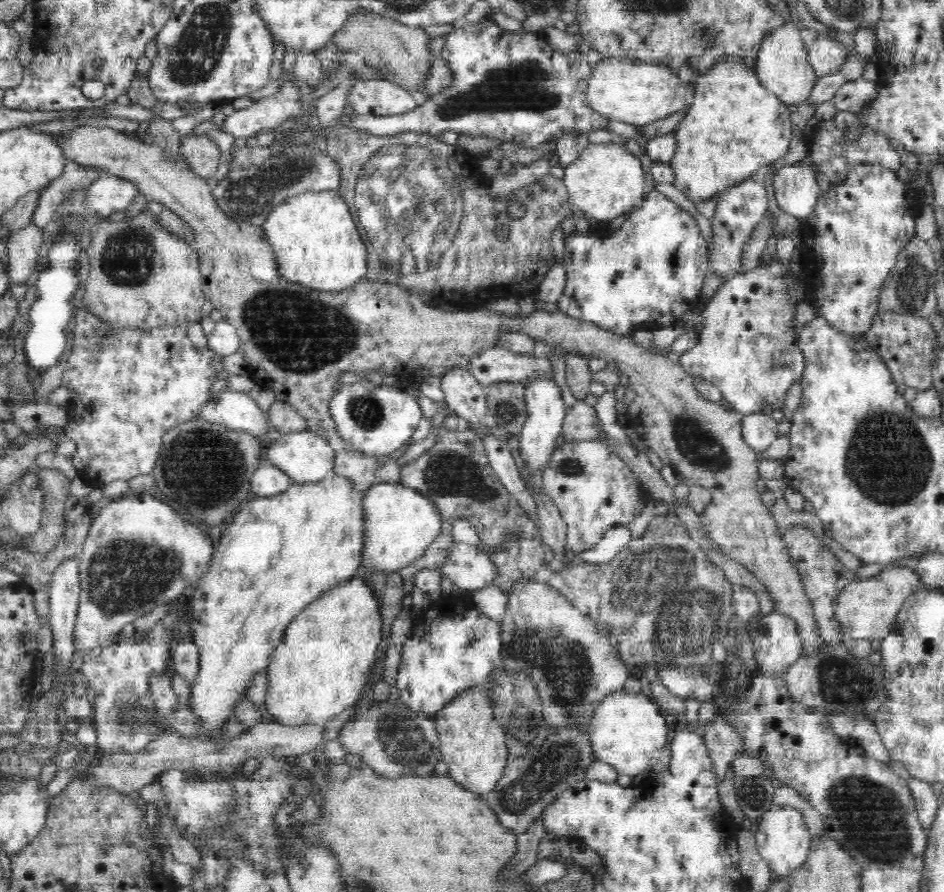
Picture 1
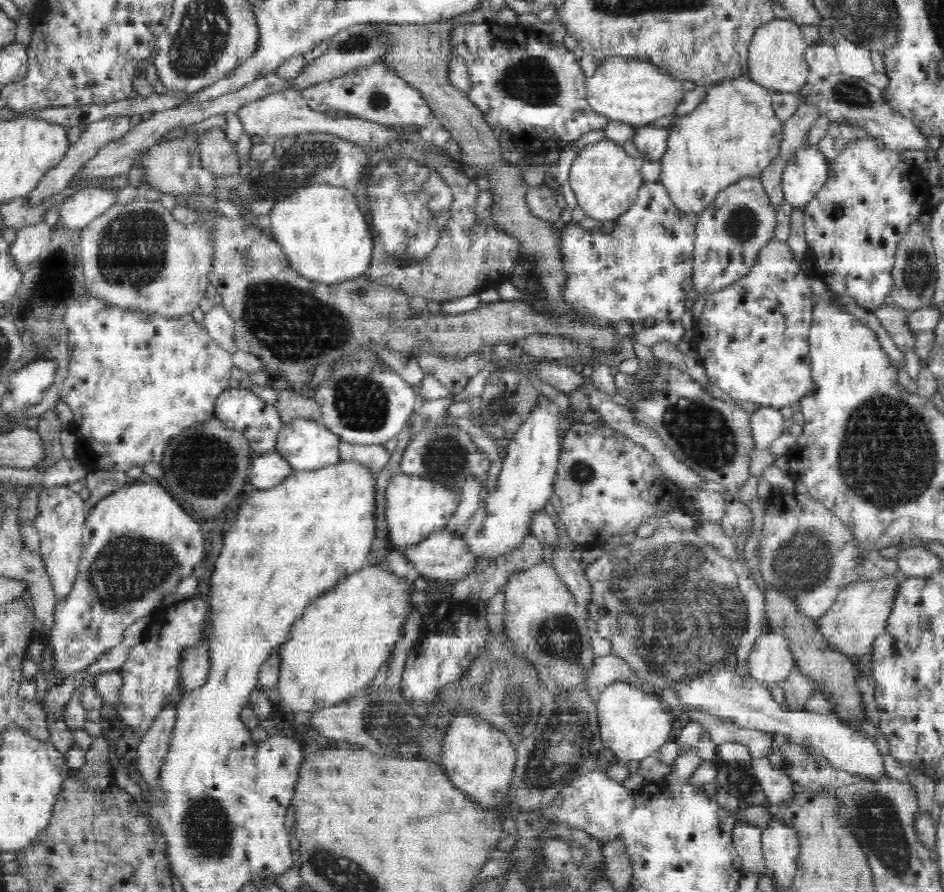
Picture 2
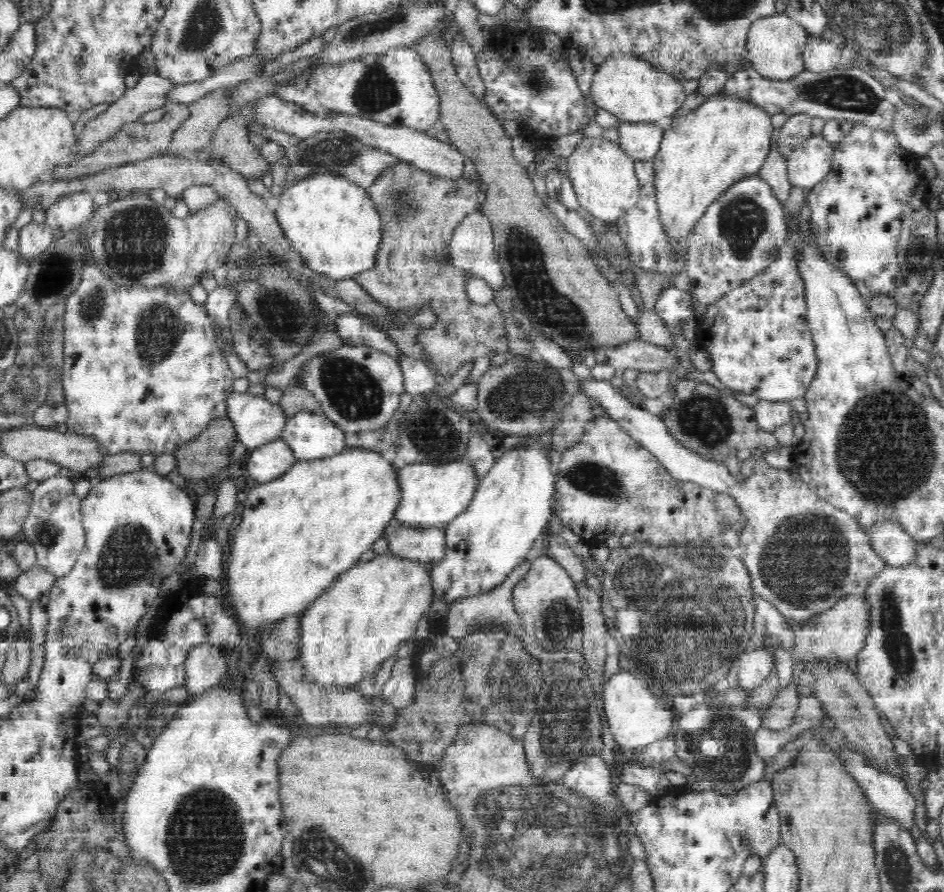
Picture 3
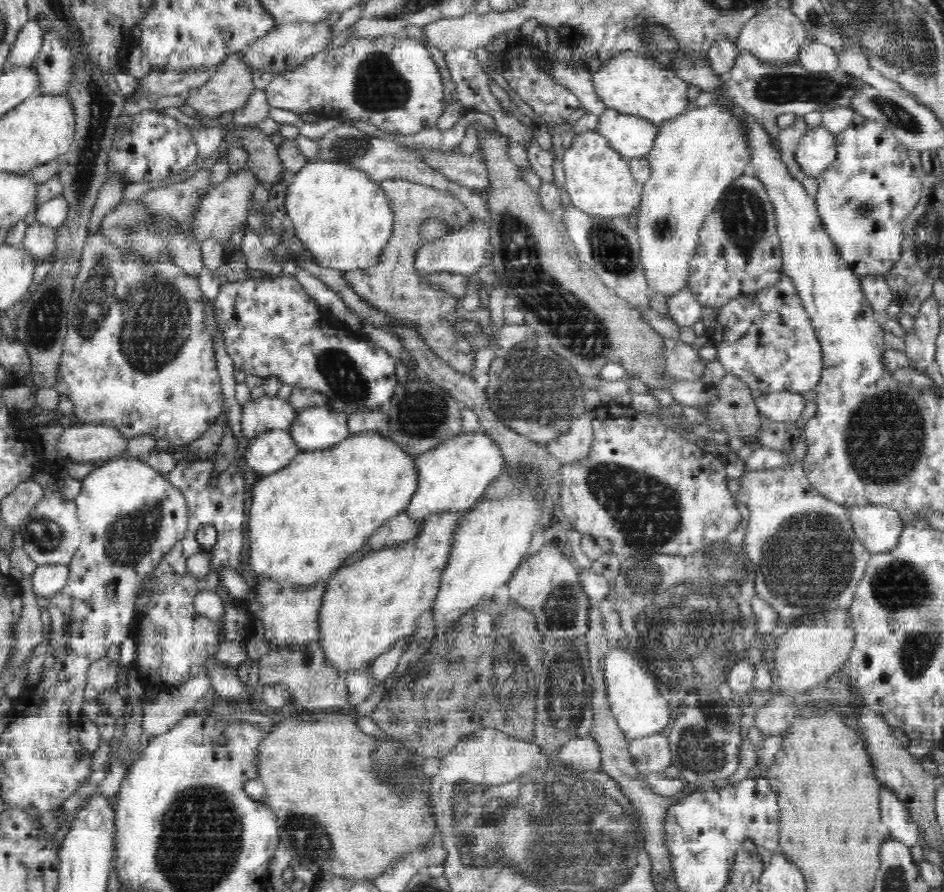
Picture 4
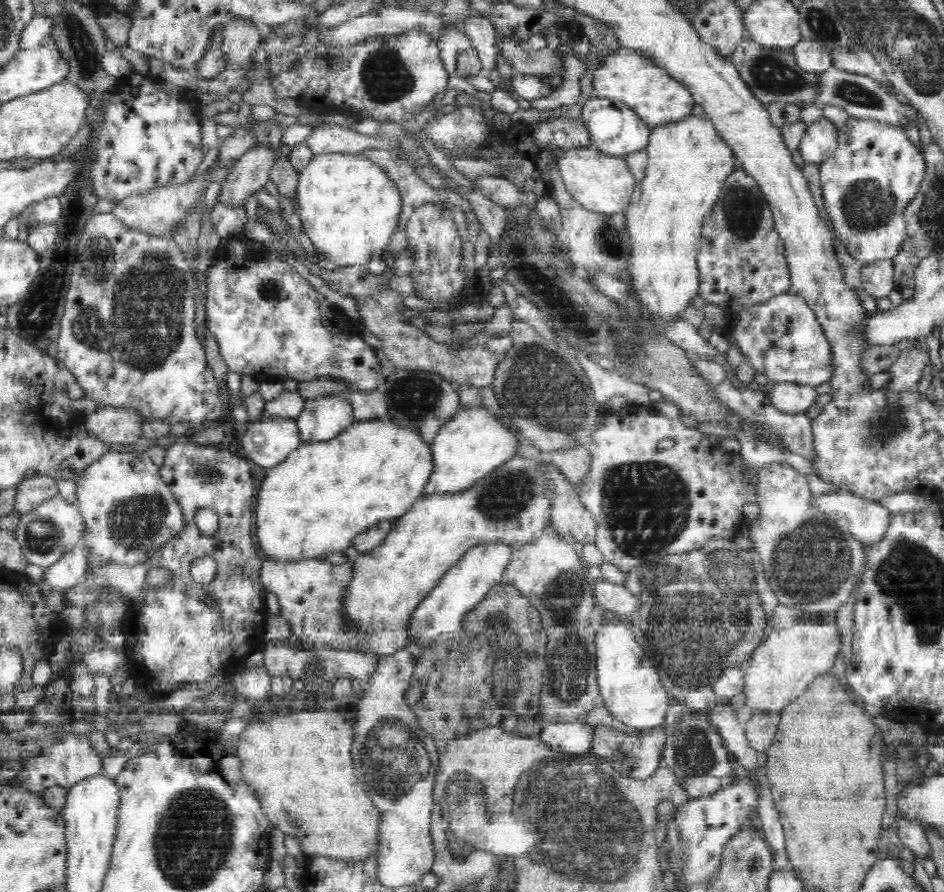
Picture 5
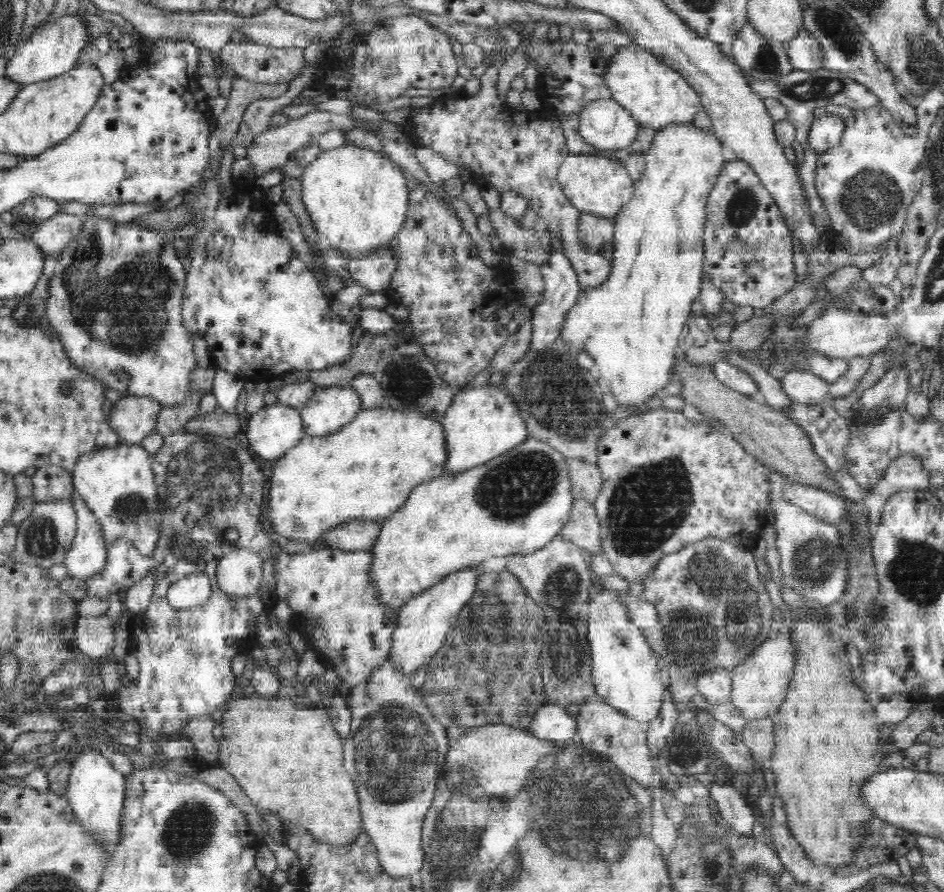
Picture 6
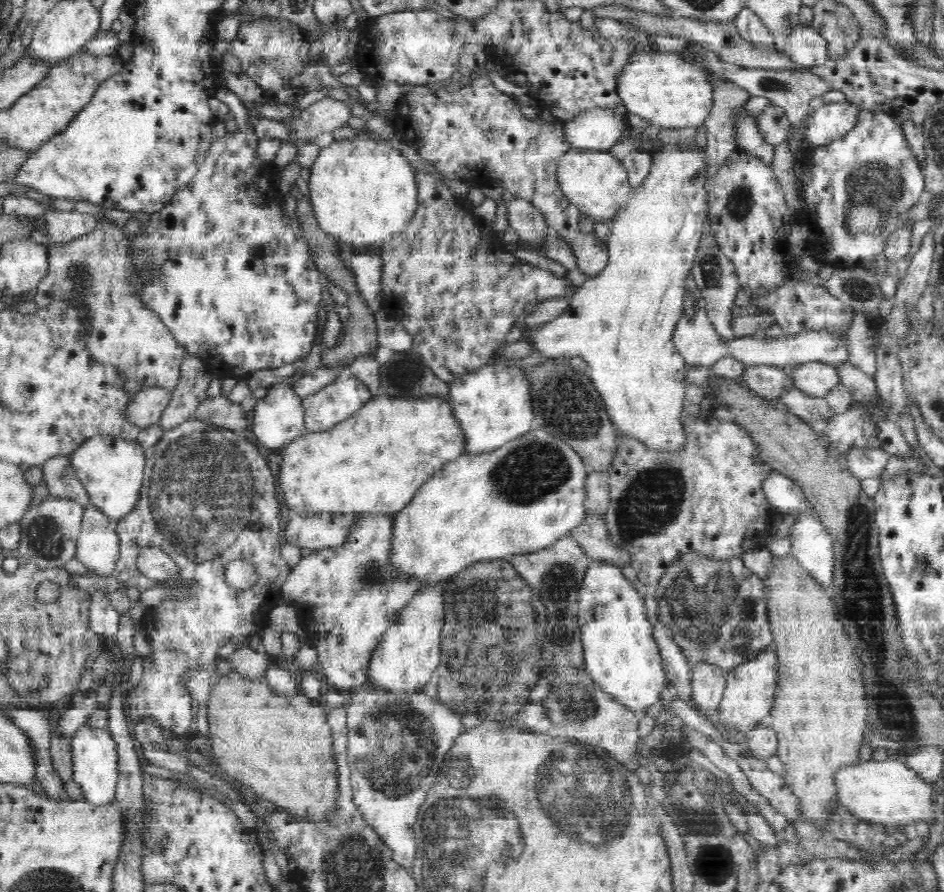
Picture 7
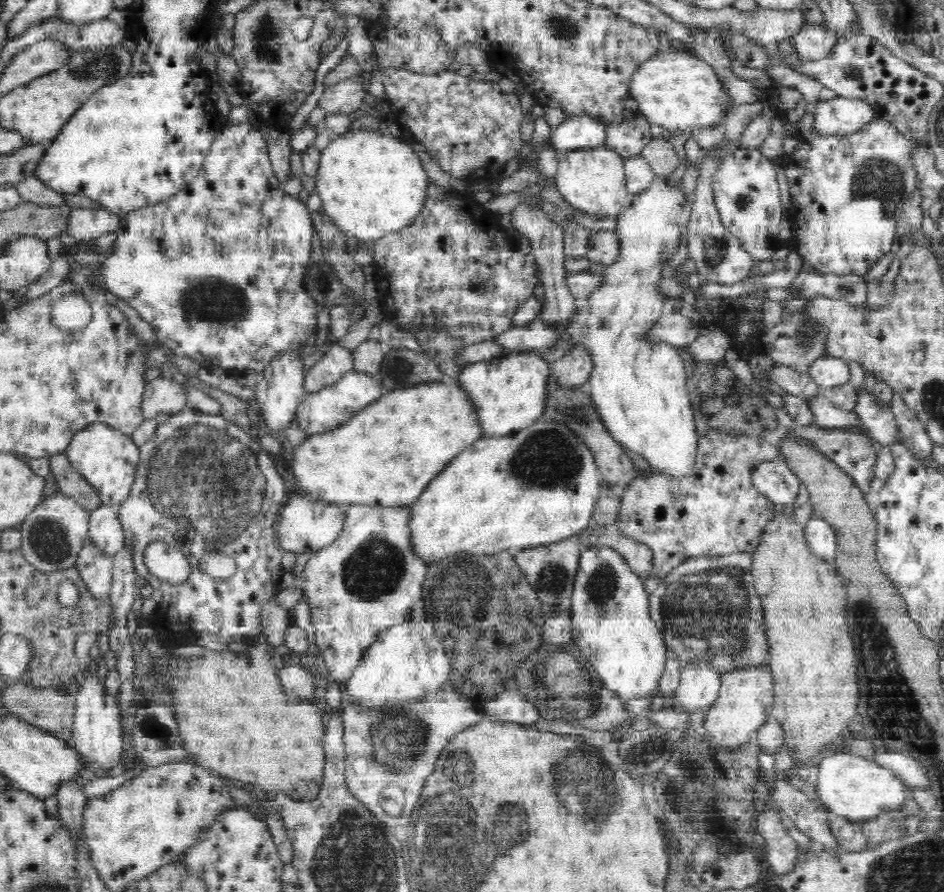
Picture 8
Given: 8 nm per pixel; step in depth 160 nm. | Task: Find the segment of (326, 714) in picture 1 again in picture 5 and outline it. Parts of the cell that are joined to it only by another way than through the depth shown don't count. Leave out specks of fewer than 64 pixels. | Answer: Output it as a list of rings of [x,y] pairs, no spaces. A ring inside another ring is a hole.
[[[517,453],[465,490],[422,494],[402,516],[393,520],[392,528],[380,546],[354,557],[354,578],[345,598],[347,616],[353,618],[362,631],[378,631],[382,628],[405,631],[414,606],[470,549],[480,545],[504,545],[512,549],[512,546],[523,547],[536,541],[551,522],[553,502],[558,494],[551,468],[547,453],[538,456]]]

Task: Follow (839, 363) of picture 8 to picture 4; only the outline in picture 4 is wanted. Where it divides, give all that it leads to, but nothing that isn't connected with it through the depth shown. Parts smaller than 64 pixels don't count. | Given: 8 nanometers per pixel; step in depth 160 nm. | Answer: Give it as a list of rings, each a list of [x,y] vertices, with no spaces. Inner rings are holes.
[[[782,390],[774,393],[764,393],[755,398],[759,412],[778,422],[790,421],[794,423],[802,418],[806,398],[802,393]]]

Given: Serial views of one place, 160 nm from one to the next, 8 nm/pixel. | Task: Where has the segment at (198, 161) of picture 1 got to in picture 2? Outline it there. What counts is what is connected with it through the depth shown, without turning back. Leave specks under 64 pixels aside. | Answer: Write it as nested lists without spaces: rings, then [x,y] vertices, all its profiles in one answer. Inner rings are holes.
[[[224,128],[203,132],[200,151],[203,168],[216,175],[238,173],[242,166],[237,143],[230,142]]]

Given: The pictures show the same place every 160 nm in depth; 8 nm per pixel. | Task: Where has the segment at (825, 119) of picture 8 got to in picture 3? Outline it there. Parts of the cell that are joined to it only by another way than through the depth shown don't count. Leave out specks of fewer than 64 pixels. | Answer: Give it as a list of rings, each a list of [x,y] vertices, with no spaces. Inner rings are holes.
[[[823,133],[808,136],[803,146],[798,146],[787,158],[791,184],[807,189],[818,184],[830,172],[834,153],[834,144]]]

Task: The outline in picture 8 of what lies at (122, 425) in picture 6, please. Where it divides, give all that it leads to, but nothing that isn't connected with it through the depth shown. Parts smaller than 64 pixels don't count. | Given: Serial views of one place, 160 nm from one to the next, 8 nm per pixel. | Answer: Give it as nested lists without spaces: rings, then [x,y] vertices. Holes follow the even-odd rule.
[[[166,375],[149,382],[142,401],[144,419],[153,419],[159,413],[174,414],[186,406],[188,388]]]

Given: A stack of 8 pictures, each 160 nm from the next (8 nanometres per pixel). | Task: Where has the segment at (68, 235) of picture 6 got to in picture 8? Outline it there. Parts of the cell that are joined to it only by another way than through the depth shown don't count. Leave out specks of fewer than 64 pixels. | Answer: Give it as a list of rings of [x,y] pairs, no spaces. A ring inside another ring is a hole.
[[[77,208],[68,221],[67,232],[79,243],[93,240],[120,228],[120,217],[109,210]]]

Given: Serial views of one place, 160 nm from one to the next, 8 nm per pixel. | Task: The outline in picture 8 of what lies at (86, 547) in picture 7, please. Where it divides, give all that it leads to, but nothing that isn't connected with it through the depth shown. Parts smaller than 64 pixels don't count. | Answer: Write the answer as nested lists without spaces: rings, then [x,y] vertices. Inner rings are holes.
[[[102,503],[90,512],[89,538],[108,554],[116,554],[125,542],[125,528],[117,507]]]

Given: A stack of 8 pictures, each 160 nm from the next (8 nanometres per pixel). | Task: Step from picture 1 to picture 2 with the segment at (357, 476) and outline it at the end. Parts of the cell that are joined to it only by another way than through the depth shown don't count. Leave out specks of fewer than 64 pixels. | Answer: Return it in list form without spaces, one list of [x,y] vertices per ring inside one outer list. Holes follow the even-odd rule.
[[[342,441],[339,447],[341,460],[359,460],[362,464],[368,464],[374,473],[381,471],[390,460],[391,452],[385,443],[354,444]]]

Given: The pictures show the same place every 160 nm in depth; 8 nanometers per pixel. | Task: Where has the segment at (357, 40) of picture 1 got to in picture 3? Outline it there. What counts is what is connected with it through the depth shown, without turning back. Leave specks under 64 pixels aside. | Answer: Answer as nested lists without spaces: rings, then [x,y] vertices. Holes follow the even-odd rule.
[[[452,20],[444,21],[421,40],[415,47],[423,61],[431,68],[431,75],[441,98],[441,117],[443,128],[449,134],[450,144],[470,158],[480,174],[485,188],[485,200],[480,210],[489,218],[493,228],[497,259],[504,277],[502,288],[510,292],[512,305],[517,313],[523,312],[531,325],[560,346],[563,352],[579,364],[594,365],[596,356],[612,347],[626,346],[632,342],[642,342],[635,319],[630,318],[616,290],[596,268],[590,266],[589,254],[582,240],[571,234],[565,226],[546,208],[538,197],[534,184],[528,177],[526,167],[522,167],[512,154],[511,138],[506,135],[502,121],[490,108],[484,107],[456,77],[451,60],[451,49],[440,41],[440,30]]]

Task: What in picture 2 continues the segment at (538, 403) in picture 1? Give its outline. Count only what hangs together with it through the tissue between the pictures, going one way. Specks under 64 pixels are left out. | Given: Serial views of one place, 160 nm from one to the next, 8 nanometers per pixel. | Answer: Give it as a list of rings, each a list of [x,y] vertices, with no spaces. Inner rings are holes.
[[[540,405],[527,422],[511,434],[510,443],[506,446],[506,456],[502,458],[502,468],[496,478],[496,486],[490,492],[484,490],[478,508],[464,522],[459,533],[468,553],[472,555],[472,566],[466,575],[477,571],[477,566],[482,563],[496,562],[513,553],[533,534],[532,521],[551,501],[554,486],[559,479],[557,468],[562,437],[558,429],[559,421],[560,414],[557,417],[552,416],[545,406]]]

